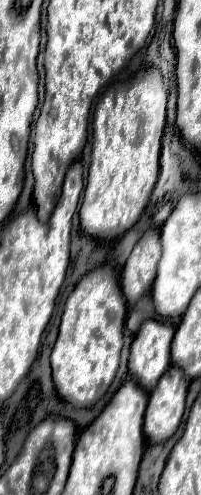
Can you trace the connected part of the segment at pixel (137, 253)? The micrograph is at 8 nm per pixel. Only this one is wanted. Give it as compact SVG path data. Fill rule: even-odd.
M147 229L137 241L137 245L133 247L123 267L121 285L129 305L133 305L145 291L151 289L159 259L161 259L159 229Z

